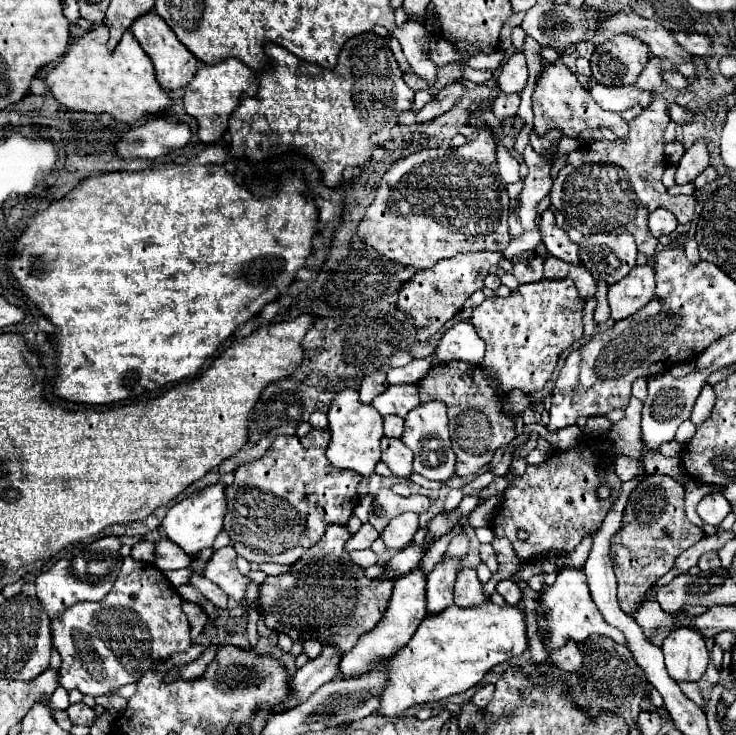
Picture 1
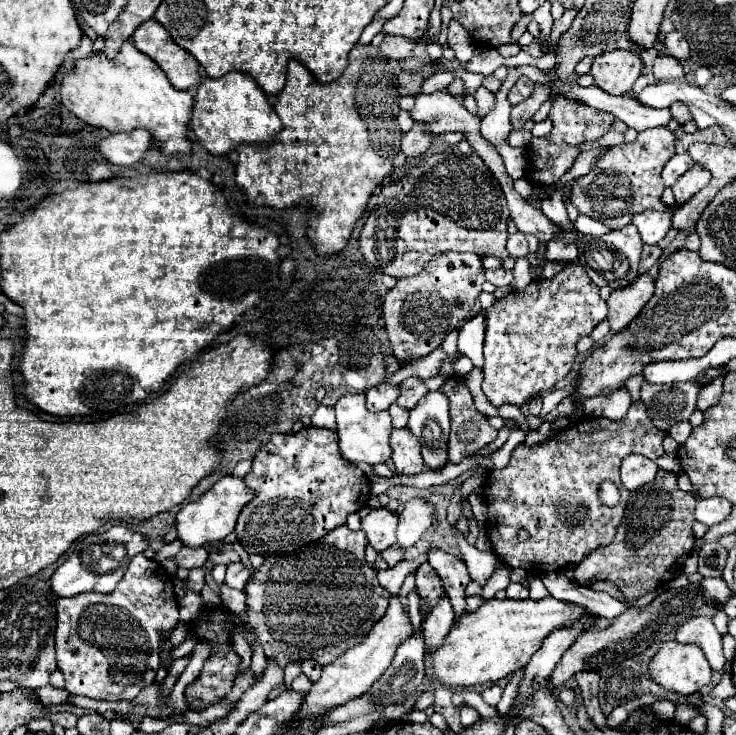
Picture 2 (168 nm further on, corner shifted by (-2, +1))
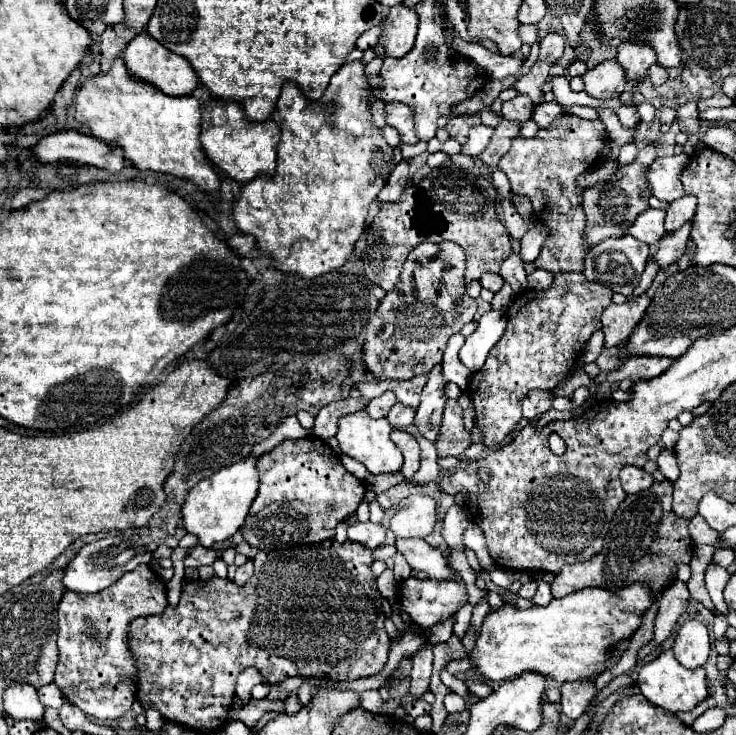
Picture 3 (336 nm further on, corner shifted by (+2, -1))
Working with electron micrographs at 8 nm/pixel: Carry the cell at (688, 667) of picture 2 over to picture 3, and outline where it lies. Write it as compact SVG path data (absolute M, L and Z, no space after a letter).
M663 650L659 654L659 658L655 658L653 662L645 664L639 670L637 676L637 684L641 688L641 694L655 704L657 708L669 712L669 714L677 714L677 712L691 712L699 702L703 702L707 698L707 682L705 682L705 670L697 668L697 670L687 670L685 666L679 666L679 662L675 660L671 650Z

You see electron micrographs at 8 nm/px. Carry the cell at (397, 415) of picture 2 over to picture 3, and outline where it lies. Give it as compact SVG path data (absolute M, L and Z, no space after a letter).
M395 404L387 416L389 424L391 426L399 426L399 428L405 428L409 424L413 424L413 418L415 418L415 408L411 406L403 406L403 404Z

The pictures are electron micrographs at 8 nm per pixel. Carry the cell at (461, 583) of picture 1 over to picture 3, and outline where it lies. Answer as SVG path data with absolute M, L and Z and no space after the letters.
M397 538L395 546L405 556L411 568L427 572L431 578L437 580L455 578L455 572L447 566L445 556L437 548L429 546L423 538Z

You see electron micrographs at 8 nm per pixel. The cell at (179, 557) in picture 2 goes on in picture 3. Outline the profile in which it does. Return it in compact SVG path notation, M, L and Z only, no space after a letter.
M195 546L193 548L193 552L189 554L189 556L185 556L185 566L187 568L199 568L199 566L203 566L203 564L213 564L217 558L219 558L219 554L221 554L223 550L215 550L215 548L203 548L203 546Z

